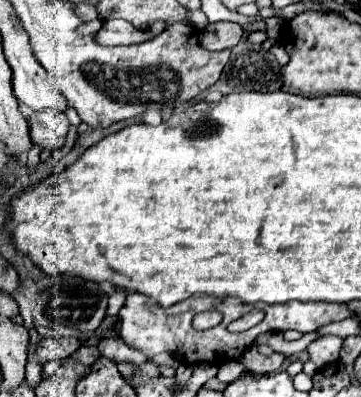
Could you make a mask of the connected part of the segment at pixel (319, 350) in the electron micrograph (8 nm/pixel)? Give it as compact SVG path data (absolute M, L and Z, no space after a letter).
M324 335L324 337L316 339L316 341L308 347L310 361L314 361L314 365L316 365L318 369L322 369L322 367L338 361L340 347L342 347L342 339L340 339L340 337Z

